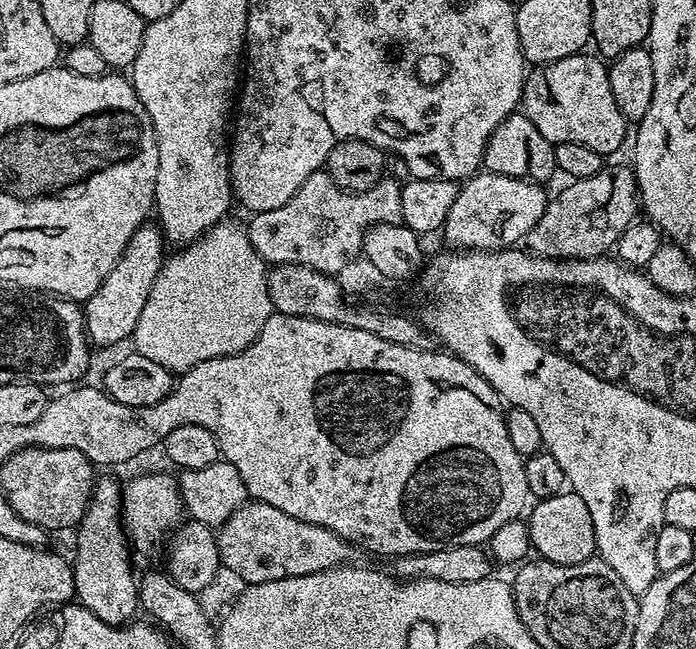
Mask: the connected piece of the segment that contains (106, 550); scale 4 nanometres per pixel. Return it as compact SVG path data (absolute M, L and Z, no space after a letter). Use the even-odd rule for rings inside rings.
M112 480L95 481L92 498L74 529L76 560L71 561L75 599L102 622L123 626L138 612L138 580L128 561L130 545L122 523L122 488Z

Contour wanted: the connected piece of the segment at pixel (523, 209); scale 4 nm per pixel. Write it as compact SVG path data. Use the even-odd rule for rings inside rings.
M479 171L463 181L454 206L442 229L442 236L456 250L499 250L519 245L529 230L542 218L549 197L539 183L519 180L502 174ZM520 240L520 241L519 241Z

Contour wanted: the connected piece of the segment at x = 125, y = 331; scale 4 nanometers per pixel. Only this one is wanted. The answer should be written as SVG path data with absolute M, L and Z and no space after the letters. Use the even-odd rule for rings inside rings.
M145 222L126 242L126 250L118 258L114 270L94 290L89 300L83 301L84 331L93 345L101 344L108 348L111 344L120 344L131 337L138 326L138 318L142 318L142 306L146 306L146 298L150 298L150 290L158 278L160 268L166 259L166 237L155 223Z

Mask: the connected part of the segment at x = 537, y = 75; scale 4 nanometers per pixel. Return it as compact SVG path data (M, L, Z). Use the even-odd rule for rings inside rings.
M588 55L567 56L533 67L524 77L522 111L534 126L538 126L538 134L553 146L578 142L608 158L611 152L619 150L624 140L626 121L622 110L618 110L618 102L614 102L605 61Z

